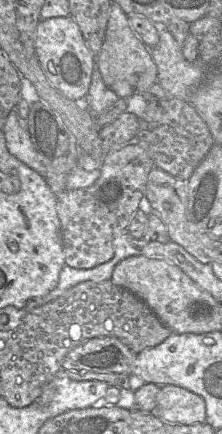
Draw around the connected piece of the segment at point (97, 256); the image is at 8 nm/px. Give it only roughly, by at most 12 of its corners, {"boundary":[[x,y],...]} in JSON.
{"boundary":[[145,143],[104,156],[93,185],[55,195],[66,265],[90,269],[138,209]]}

